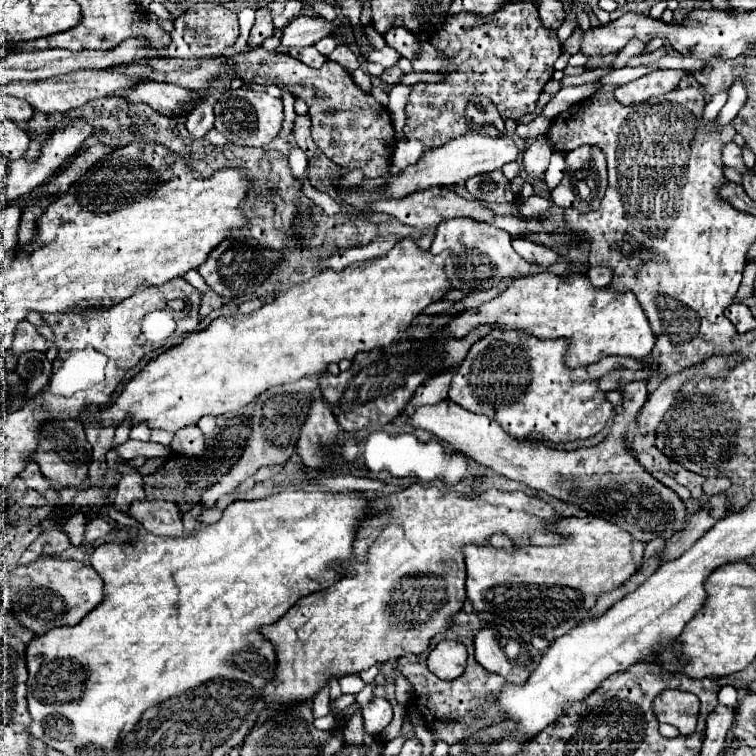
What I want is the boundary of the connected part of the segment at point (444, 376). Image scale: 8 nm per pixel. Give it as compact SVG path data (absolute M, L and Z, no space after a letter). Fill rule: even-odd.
M449 369L447 373L441 373L433 379L427 379L423 385L419 385L419 389L413 393L411 401L405 405L405 409L401 411L405 417L411 417L415 413L415 409L419 409L421 405L437 405L441 401L447 399L447 391L449 391L449 383L451 383L451 375L457 373L455 369Z

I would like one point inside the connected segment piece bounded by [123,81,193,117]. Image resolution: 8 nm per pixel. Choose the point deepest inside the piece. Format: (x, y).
(164, 98)

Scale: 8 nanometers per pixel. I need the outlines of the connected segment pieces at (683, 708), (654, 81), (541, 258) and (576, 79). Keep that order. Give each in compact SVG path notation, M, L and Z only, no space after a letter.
M663 691L653 701L653 713L659 723L675 725L681 735L691 735L697 725L700 701L693 693Z
M653 71L637 81L619 85L613 93L621 105L639 105L653 95L673 91L683 77L687 77L685 71Z
M513 239L513 249L527 261L539 263L539 265L553 265L559 259L559 253L553 249L547 249L543 245L535 245L527 239Z
M604 64L599 68L595 68L589 71L585 70L580 75L565 76L561 80L562 88L594 82L598 80L600 77L608 74L613 69L614 67L612 64L609 64L609 65Z

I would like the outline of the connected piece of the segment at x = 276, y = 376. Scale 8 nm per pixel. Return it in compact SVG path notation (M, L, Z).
M401 239L387 255L383 257L377 257L377 259L369 259L369 261L361 261L361 263L355 263L353 267L347 267L347 271L343 273L331 273L331 271L323 271L319 275L315 275L313 279L309 279L307 283L299 283L299 285L293 285L289 291L285 293L279 293L273 303L269 305L263 305L261 309L249 313L249 315L229 315L229 317L219 317L215 321L211 321L211 325L199 333L193 333L189 337L185 337L179 345L167 349L165 353L161 353L159 357L155 357L153 361L149 361L145 365L145 369L141 373L137 373L121 391L121 395L115 399L113 405L107 405L107 407L101 407L101 411L95 415L95 421L103 427L107 425L121 425L123 421L131 421L131 427L137 425L137 423L147 423L149 429L163 429L163 431L171 431L171 433L177 433L179 429L183 427L189 427L189 425L197 425L197 421L203 417L203 415L213 415L213 417L219 417L219 415L225 415L227 411L235 411L235 409L241 409L245 405L249 405L257 395L261 395L265 389L273 387L273 385L283 385L283 383L293 383L301 377L309 377L309 375L321 375L329 363L339 363L341 359L353 359L359 351L371 351L375 347L387 347L391 345L413 321L415 315L419 315L429 303L435 303L435 301L441 301L441 297L447 293L449 289L449 281L447 281L447 275L445 275L445 269L443 269L443 261L449 257L449 253L441 253L441 255L431 255L429 251L421 251L417 247L417 243L413 239Z

